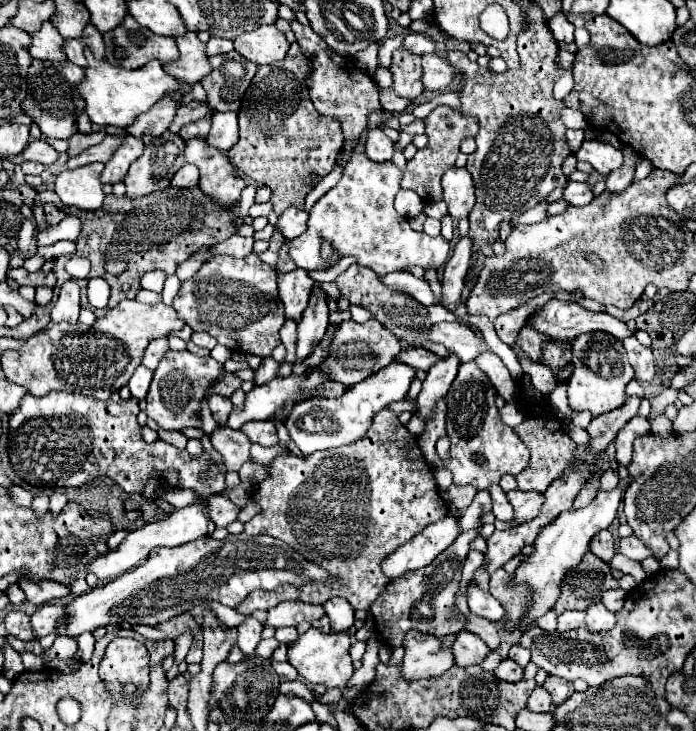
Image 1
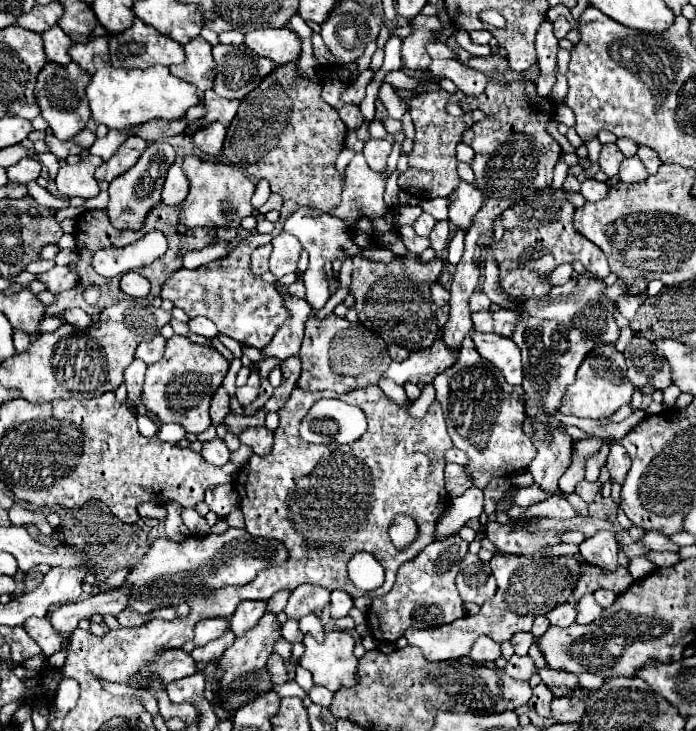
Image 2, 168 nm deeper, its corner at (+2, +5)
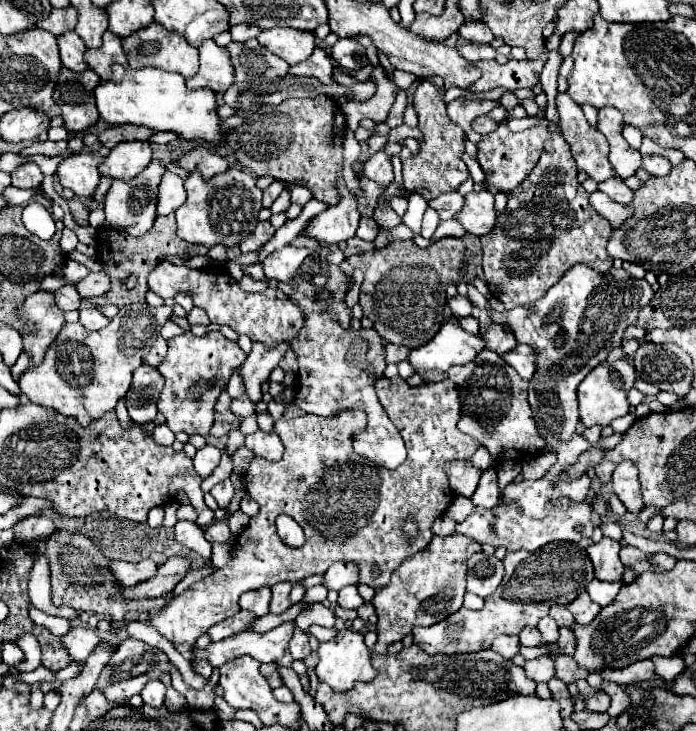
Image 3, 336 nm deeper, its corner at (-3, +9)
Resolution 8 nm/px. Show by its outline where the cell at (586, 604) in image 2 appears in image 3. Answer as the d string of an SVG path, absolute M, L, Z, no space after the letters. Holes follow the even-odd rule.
M584 591L584 593L580 593L572 603L568 603L566 605L570 611L572 611L572 615L574 615L574 619L576 619L576 623L580 623L580 625L588 625L598 613L600 613L600 605L596 605L592 599L590 599L590 595Z

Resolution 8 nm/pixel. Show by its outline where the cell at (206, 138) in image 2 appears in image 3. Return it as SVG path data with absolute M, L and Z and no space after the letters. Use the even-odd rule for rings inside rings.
M200 143L198 147L194 147L188 155L184 155L178 165L182 165L188 171L200 171L204 179L216 175L216 173L224 173L224 169L228 169L228 161L218 153L218 151L210 151L204 143Z

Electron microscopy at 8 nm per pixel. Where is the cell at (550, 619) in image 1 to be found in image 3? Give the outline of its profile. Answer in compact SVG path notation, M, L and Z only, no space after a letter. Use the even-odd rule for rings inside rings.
M544 617L544 619L540 619L540 623L538 623L538 629L540 629L540 633L542 633L542 637L548 641L548 643L552 643L556 637L558 637L558 625L550 619L550 617Z

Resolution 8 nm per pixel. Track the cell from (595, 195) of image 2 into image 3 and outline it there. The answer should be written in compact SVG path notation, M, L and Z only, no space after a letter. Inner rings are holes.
M612 177L604 183L598 183L598 191L606 193L612 201L622 205L628 205L632 201L632 189L628 189L620 177Z

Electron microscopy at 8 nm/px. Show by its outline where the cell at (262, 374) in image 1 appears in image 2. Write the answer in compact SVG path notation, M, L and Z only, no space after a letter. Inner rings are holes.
M253 369L249 381L247 381L243 387L237 389L235 397L237 397L237 401L239 401L241 407L247 407L247 405L251 405L251 403L257 399L257 393L259 393L259 375L257 375L257 371Z

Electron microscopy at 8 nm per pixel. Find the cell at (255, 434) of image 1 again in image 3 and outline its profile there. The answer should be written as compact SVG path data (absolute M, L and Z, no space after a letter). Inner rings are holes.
M260 429L256 433L246 435L246 447L254 455L260 455L260 457L270 459L270 461L278 461L282 457L282 451L284 451L284 447L282 447L282 443L274 431L264 433Z

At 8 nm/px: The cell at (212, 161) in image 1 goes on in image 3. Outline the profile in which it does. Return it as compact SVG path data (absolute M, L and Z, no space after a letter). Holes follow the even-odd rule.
M228 169L212 179L204 179L198 171L192 171L186 179L188 199L176 209L178 237L188 243L214 247L224 243L228 247L238 245L258 223L258 211L262 209L262 191L256 187L256 179L240 169Z

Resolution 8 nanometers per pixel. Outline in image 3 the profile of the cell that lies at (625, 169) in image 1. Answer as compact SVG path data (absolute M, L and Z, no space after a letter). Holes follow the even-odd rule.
M644 155L642 157L642 169L648 171L650 175L654 177L662 177L662 175L668 175L672 165L666 157L660 157L660 155Z

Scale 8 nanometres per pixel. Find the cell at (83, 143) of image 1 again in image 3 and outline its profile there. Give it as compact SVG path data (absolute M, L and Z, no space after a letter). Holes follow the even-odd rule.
M34 141L28 149L22 149L20 155L36 155L42 153L46 157L56 157L56 155L64 155L64 151L68 149L68 141Z

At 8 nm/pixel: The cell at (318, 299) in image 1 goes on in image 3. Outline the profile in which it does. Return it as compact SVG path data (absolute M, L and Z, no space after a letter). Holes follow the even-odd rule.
M338 175L336 188L342 196L340 205L328 207L326 211L312 217L306 225L308 237L312 237L316 241L322 241L326 245L340 243L340 241L346 241L346 239L354 237L356 229L358 229L358 221L360 221L360 211L358 211L356 197L350 195L342 175Z

